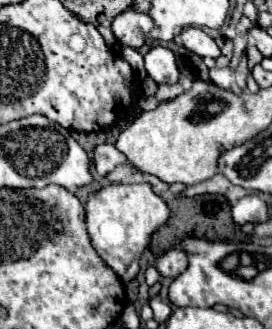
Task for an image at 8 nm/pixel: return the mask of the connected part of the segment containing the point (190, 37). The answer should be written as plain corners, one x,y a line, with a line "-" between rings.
186,27
180,33
180,39
182,39
182,45
186,49
190,49
192,53
196,53
200,57
212,57
212,59
216,59
220,55
220,49
218,49
216,41
208,33
198,29
198,27

